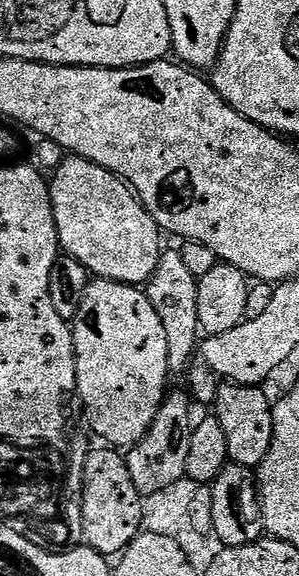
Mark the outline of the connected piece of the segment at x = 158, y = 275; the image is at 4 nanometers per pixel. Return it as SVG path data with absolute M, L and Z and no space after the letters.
M164 249L159 255L159 263L145 285L149 304L161 319L165 327L165 344L167 345L167 364L172 371L182 371L190 367L201 346L201 331L197 320L197 288L199 279L189 273L187 265L181 261L178 249Z

